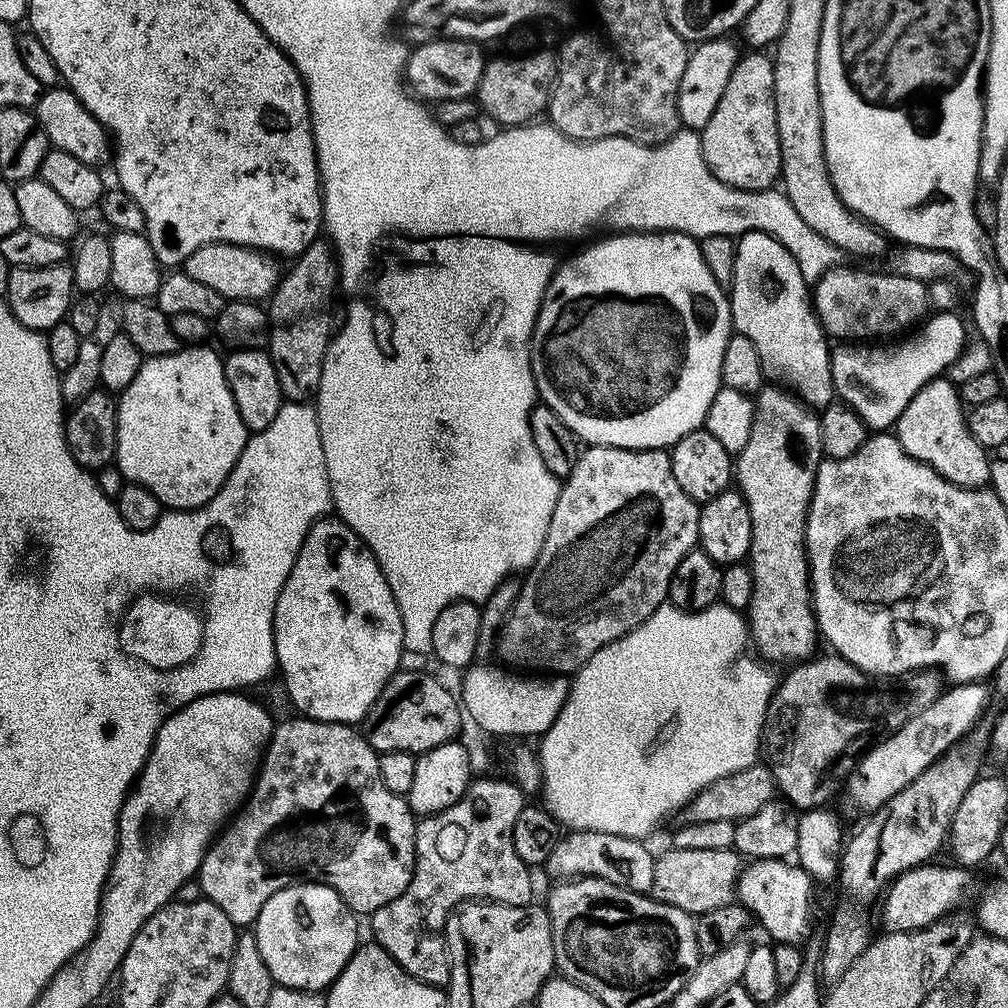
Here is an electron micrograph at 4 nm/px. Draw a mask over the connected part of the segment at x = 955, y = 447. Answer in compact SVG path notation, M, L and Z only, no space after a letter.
M940 379L929 380L921 386L918 394L914 394L914 398L910 398L898 421L898 435L904 447L916 460L931 465L945 480L965 488L987 485L989 461L984 458L986 452L982 445L970 438L966 431L966 408L961 401L957 385Z

